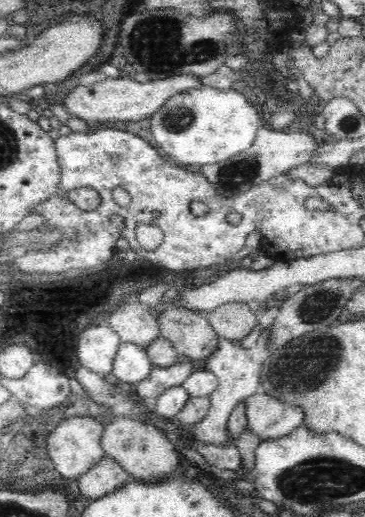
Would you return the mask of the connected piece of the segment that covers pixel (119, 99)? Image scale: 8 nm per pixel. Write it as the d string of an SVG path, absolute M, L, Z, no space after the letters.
M176 76L162 80L139 83L135 79L107 78L90 86L78 85L67 92L62 105L68 114L91 128L98 124L114 124L114 122L138 122L151 117L174 94L200 86L199 79L192 76Z

